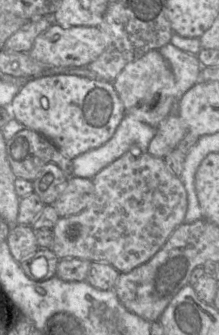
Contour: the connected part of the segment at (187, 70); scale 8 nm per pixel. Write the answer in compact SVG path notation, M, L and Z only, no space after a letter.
M171 42L158 49L168 62L175 78L175 100L179 100L201 80L202 65L196 55L182 51Z

